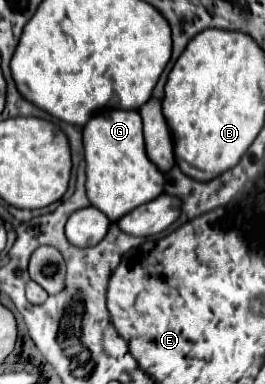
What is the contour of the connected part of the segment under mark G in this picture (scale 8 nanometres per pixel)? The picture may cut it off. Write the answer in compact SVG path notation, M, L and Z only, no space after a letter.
M109 109L89 119L89 123L83 127L83 151L87 199L93 207L109 215L111 221L117 221L121 215L153 201L163 193L165 177L145 155L139 111Z

